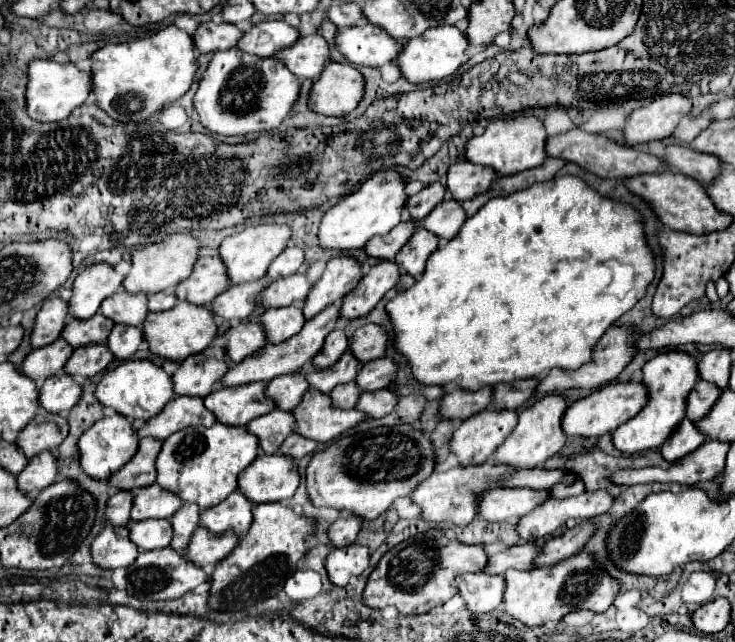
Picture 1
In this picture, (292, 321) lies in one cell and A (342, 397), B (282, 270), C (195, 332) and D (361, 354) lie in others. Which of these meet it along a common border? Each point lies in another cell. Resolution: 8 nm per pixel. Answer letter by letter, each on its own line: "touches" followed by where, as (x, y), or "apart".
A: apart
B: apart
C: apart
D: apart

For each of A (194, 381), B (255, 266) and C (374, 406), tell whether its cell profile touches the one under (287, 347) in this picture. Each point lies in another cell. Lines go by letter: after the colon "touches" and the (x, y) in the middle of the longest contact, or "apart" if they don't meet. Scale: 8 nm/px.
A: touches (223, 375)
B: apart
C: apart

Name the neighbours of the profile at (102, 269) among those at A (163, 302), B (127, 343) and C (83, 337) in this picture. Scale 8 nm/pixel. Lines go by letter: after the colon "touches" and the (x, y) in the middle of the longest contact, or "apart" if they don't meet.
A: apart
B: apart
C: touches (84, 318)

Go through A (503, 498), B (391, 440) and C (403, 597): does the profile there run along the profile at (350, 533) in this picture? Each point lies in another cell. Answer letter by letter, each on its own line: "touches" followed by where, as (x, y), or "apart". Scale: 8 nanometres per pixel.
A: apart
B: touches (357, 516)
C: apart

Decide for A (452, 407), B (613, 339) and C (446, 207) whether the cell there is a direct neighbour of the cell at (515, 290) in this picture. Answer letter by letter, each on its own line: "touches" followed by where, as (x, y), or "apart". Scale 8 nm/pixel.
A: touches (465, 389)
B: touches (579, 365)
C: touches (459, 229)

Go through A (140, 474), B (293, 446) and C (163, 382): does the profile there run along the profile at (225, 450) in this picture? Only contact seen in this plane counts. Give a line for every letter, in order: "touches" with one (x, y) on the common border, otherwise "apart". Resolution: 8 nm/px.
A: touches (155, 462)
B: apart
C: apart

